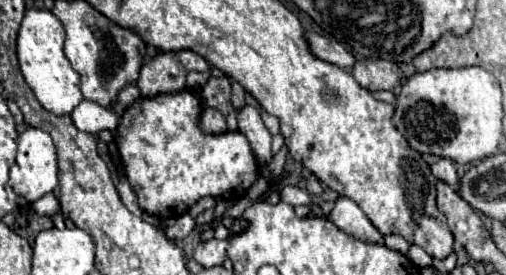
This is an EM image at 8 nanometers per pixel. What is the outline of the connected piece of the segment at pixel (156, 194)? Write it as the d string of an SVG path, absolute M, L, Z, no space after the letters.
M184 87L176 93L160 93L156 97L140 97L134 101L124 115L120 117L120 123L116 127L114 143L118 147L118 155L122 149L122 167L126 171L126 177L130 181L130 187L136 191L140 207L158 217L160 221L170 217L184 215L198 199L202 197L214 197L222 201L238 201L248 193L252 183L260 175L258 161L250 149L250 143L244 133L240 131L226 131L218 135L208 135L200 129L200 115L202 115L202 99L200 95Z

